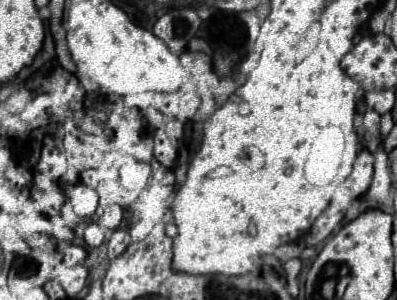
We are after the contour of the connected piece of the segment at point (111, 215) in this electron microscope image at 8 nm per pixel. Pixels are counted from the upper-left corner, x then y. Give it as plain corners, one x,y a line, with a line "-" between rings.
119,205
107,207
105,213
99,217
99,225
105,227
105,229
109,229
109,231
117,229
121,225
121,221
123,221
123,209

